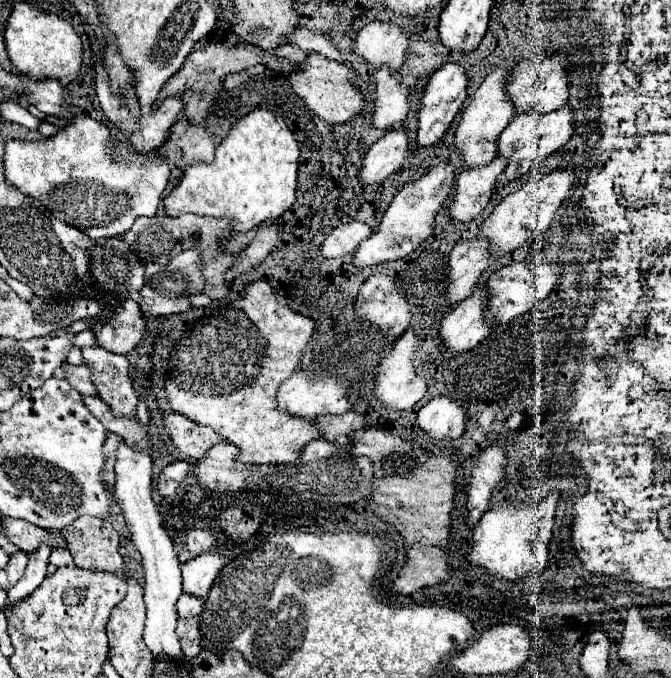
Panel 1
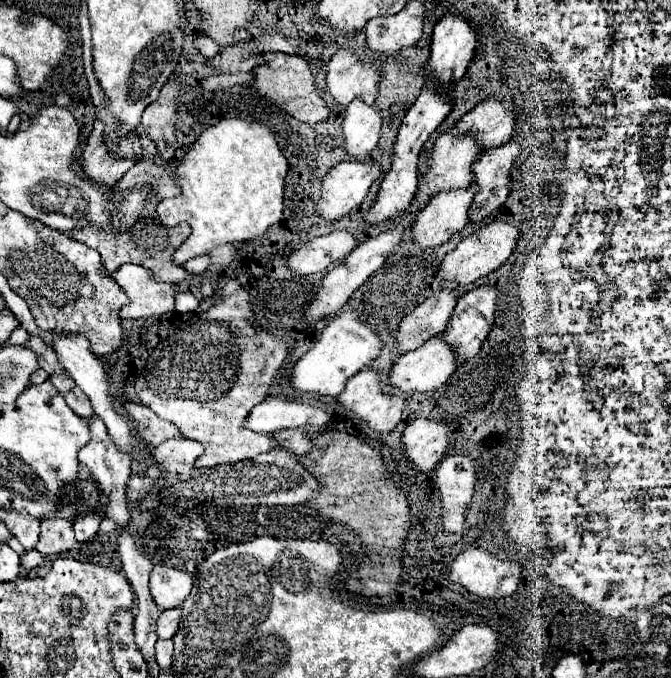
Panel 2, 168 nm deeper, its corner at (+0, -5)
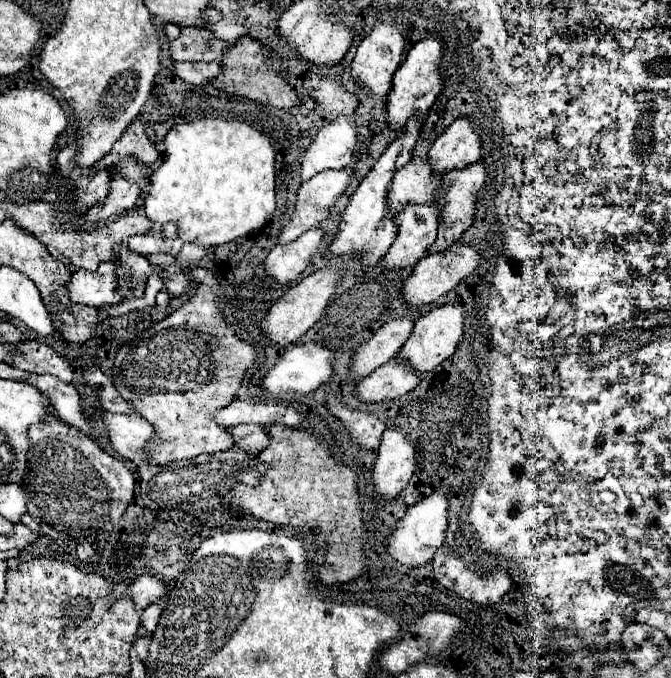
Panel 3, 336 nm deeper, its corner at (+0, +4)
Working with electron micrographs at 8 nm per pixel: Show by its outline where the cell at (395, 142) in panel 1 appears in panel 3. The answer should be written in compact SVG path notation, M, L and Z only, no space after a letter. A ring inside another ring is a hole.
M323 170L301 184L297 202L295 202L295 214L291 222L281 230L279 242L291 242L299 238L299 234L319 226L323 220L327 220L331 208L335 202L345 194L347 182L351 180L351 170Z

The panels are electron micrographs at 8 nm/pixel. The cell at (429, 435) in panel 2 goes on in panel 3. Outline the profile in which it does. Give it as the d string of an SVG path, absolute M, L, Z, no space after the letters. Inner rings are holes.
M389 428L383 432L379 456L373 472L373 494L381 500L391 500L411 480L417 470L417 450L403 428Z

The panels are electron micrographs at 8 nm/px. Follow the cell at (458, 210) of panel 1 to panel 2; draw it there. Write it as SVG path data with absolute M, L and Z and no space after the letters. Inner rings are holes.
M471 187L435 195L435 199L431 199L431 203L415 215L411 225L411 241L419 249L447 243L469 223L473 195Z

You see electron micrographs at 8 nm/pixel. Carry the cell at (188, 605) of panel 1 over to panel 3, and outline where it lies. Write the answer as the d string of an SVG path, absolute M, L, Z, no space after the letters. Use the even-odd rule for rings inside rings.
M147 606L143 612L141 612L141 622L143 622L143 628L147 630L147 632L153 632L155 630L155 626L157 626L157 622L159 622L159 618L161 618L161 606Z

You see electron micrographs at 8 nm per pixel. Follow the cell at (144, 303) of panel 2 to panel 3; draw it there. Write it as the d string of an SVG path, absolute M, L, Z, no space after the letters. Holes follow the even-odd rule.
M105 262L95 272L75 270L69 282L69 298L87 306L117 306L123 296L115 290L115 264Z

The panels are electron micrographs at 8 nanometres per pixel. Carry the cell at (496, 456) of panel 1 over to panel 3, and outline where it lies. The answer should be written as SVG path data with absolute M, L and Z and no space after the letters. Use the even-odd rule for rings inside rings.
M443 486L441 490L437 490L435 494L431 494L431 496L425 498L423 502L411 506L411 508L407 510L405 518L401 518L401 520L397 522L397 526L395 526L395 530L391 532L389 542L387 542L387 552L389 552L395 560L399 560L399 562L403 562L403 564L407 564L407 566L411 566L411 568L423 566L423 564L427 564L429 560L433 560L435 550L441 548L441 544L443 544L443 540L445 540L449 500L451 500L449 488Z

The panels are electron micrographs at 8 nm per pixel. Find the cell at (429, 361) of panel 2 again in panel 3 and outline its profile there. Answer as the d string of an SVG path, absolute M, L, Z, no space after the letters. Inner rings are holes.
M393 358L375 372L365 376L357 386L357 396L363 402L393 400L411 392L423 380L423 372L413 370L407 362Z

